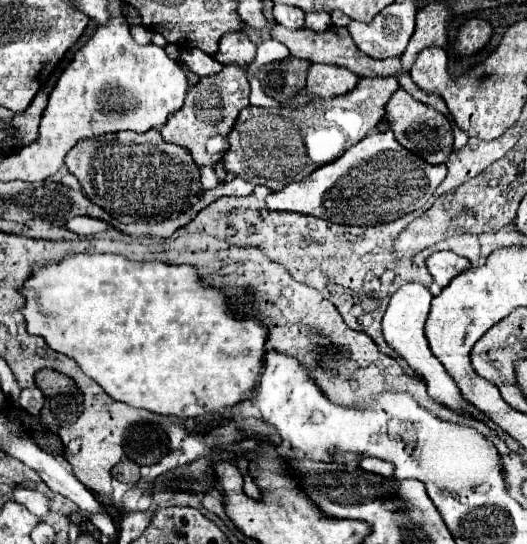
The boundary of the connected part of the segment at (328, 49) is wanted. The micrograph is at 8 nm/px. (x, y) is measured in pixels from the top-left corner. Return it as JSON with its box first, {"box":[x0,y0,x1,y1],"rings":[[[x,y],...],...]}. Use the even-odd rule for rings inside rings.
{"box":[270,22,450,116],"rings":[[[274,22],[272,28],[270,28],[270,36],[272,36],[274,40],[286,44],[286,48],[290,50],[292,56],[306,58],[306,60],[310,60],[310,62],[324,62],[324,64],[344,66],[344,68],[348,68],[348,70],[352,70],[352,72],[356,72],[356,74],[360,74],[360,76],[398,76],[398,78],[400,78],[398,82],[400,82],[400,86],[402,86],[406,92],[412,92],[412,94],[420,92],[418,102],[436,108],[436,110],[442,112],[444,116],[450,114],[442,98],[438,98],[438,96],[434,96],[434,94],[426,94],[426,92],[422,92],[420,88],[416,88],[416,84],[412,82],[412,78],[410,78],[408,74],[402,72],[402,68],[400,68],[400,60],[398,60],[396,56],[390,58],[390,60],[374,60],[374,58],[362,54],[362,52],[356,48],[356,44],[352,42],[352,38],[350,38],[350,34],[348,34],[346,28],[330,26],[330,28],[324,30],[324,32],[314,32],[314,30],[310,30],[310,28],[298,28],[298,30],[282,28],[278,22]]]}

